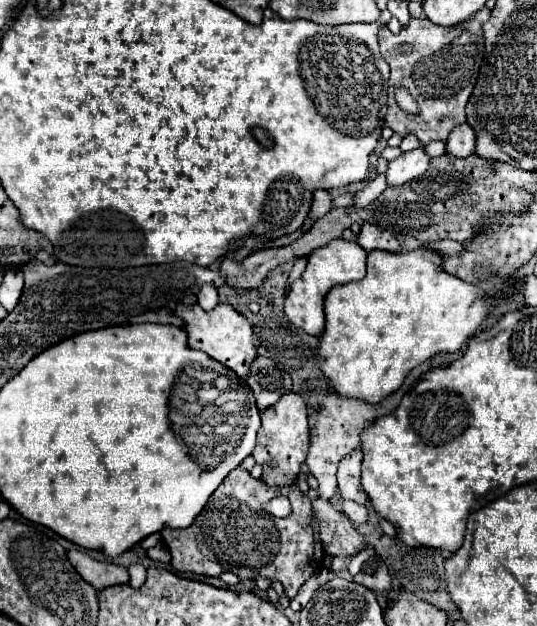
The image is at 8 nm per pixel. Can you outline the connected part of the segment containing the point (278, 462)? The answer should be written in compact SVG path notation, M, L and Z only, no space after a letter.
M287 393L275 405L271 405L269 409L265 409L261 413L261 421L263 421L263 425L257 433L257 447L253 451L257 465L263 467L261 481L267 487L275 487L275 489L293 485L301 471L301 465L305 463L309 441L311 441L307 405L301 399L301 395Z

